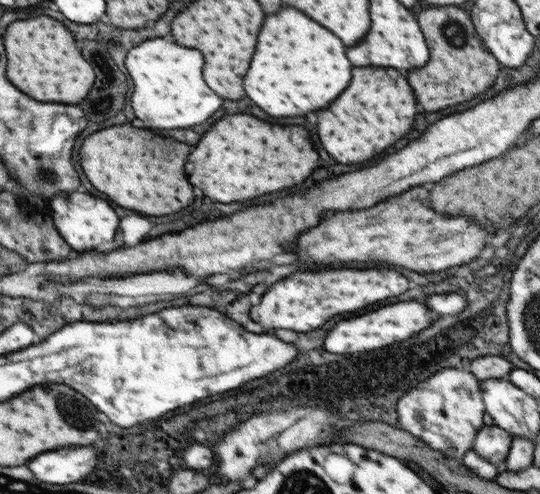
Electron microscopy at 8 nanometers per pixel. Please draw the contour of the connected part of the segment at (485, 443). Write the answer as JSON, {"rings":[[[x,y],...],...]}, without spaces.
{"rings":[[[483,425],[472,448],[480,457],[498,466],[507,458],[513,438],[497,425]]]}

